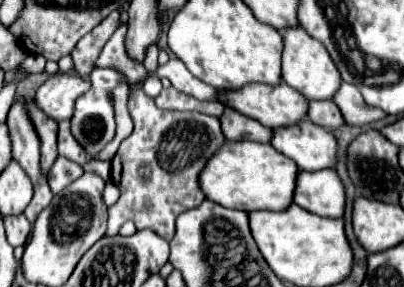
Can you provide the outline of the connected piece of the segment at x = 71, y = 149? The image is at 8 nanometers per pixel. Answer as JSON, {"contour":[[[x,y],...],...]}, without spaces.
{"contour":[[[69,121],[59,123],[59,133],[57,133],[57,145],[59,145],[59,155],[83,165],[87,163],[91,157],[83,155],[83,149],[75,143],[75,137],[69,131]]]}

